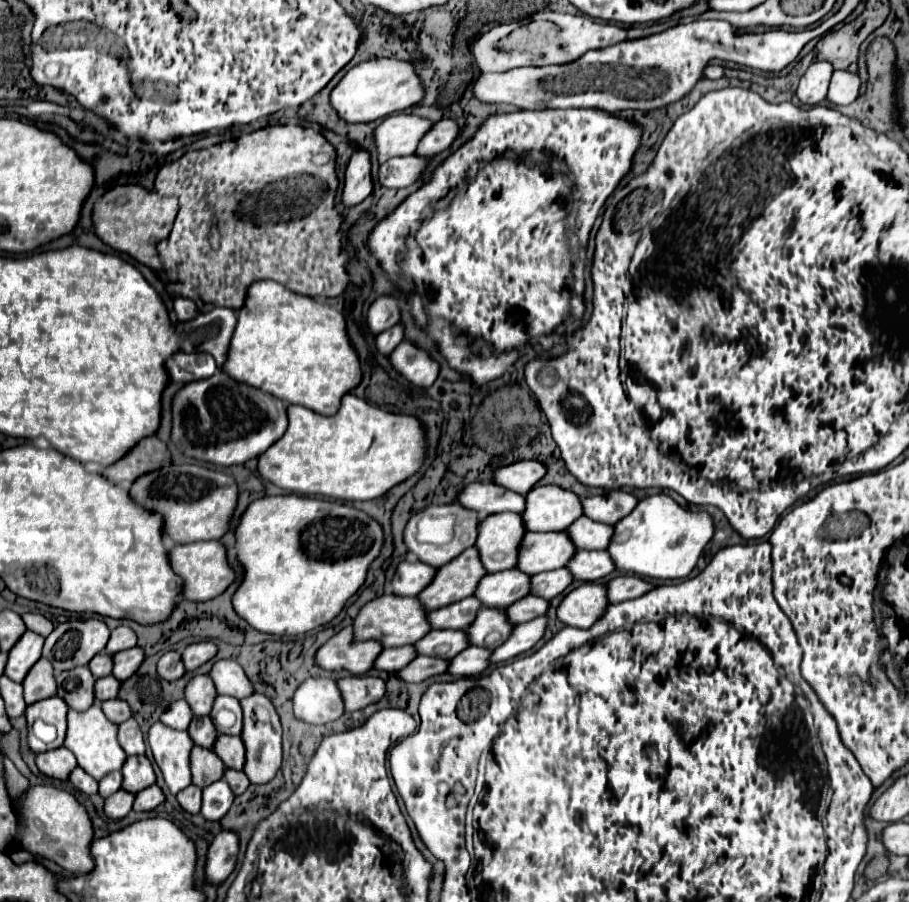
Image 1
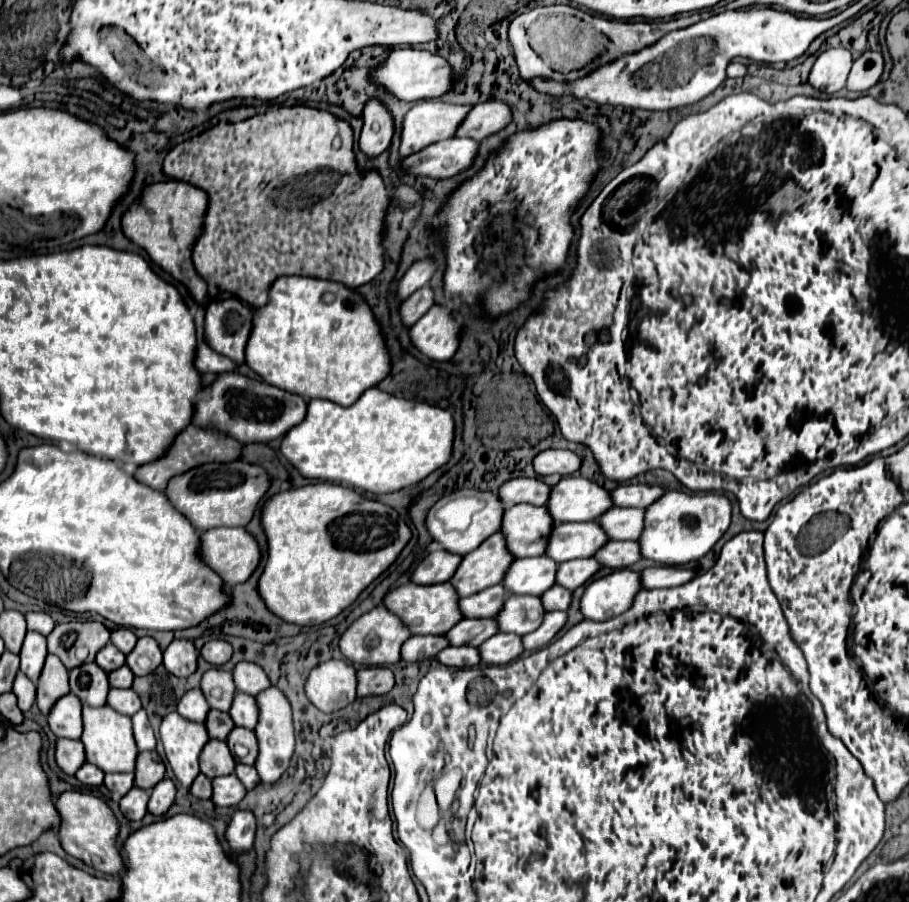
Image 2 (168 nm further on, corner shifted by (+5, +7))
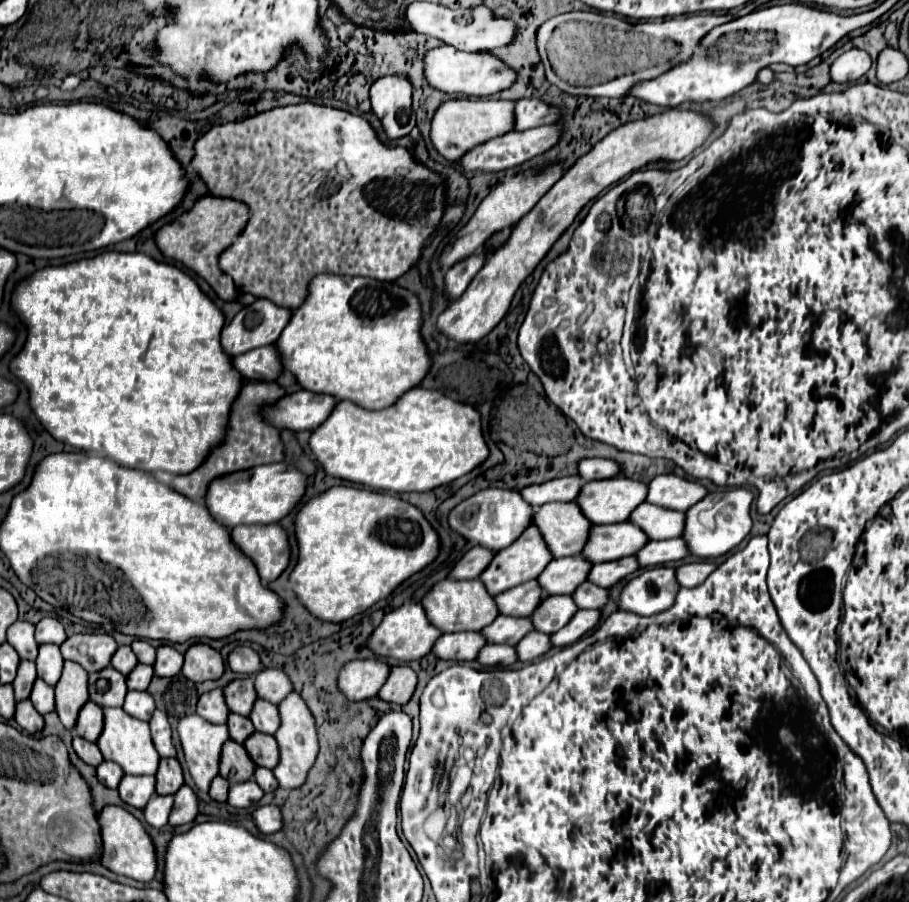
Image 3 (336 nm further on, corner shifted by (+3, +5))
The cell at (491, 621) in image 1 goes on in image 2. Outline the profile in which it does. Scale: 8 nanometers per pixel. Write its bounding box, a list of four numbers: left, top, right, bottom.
[496,596,544,636]

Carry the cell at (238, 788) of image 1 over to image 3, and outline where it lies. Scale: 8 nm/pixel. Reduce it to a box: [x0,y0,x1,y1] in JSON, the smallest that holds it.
[254,768,278,792]

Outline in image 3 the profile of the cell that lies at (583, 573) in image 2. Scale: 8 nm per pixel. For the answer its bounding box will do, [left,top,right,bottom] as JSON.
[588,556,640,588]

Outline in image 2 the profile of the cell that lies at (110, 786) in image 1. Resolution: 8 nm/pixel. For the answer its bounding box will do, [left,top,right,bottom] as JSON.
[104,772,134,796]

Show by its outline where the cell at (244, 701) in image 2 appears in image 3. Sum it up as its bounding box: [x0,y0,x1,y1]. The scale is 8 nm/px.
[250,700,280,734]

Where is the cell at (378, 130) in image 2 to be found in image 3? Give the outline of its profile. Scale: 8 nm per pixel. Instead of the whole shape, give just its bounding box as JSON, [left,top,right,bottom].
[370,76,416,140]

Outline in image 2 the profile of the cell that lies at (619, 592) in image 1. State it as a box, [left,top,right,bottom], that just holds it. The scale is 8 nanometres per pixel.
[640,566,694,590]

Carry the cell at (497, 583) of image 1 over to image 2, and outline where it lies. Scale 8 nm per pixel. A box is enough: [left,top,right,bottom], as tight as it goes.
[502,556,558,596]

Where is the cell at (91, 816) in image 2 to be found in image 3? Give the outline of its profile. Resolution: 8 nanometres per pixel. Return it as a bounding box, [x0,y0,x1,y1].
[98,806,158,882]

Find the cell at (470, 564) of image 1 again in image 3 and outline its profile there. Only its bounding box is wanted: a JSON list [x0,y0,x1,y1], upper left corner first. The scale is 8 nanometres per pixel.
[480,526,554,596]

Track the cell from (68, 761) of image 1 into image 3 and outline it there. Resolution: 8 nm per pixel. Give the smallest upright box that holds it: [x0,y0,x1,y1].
[74,736,102,766]

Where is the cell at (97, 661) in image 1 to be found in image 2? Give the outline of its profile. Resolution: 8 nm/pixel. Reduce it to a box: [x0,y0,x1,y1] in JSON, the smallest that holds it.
[96,644,124,672]

